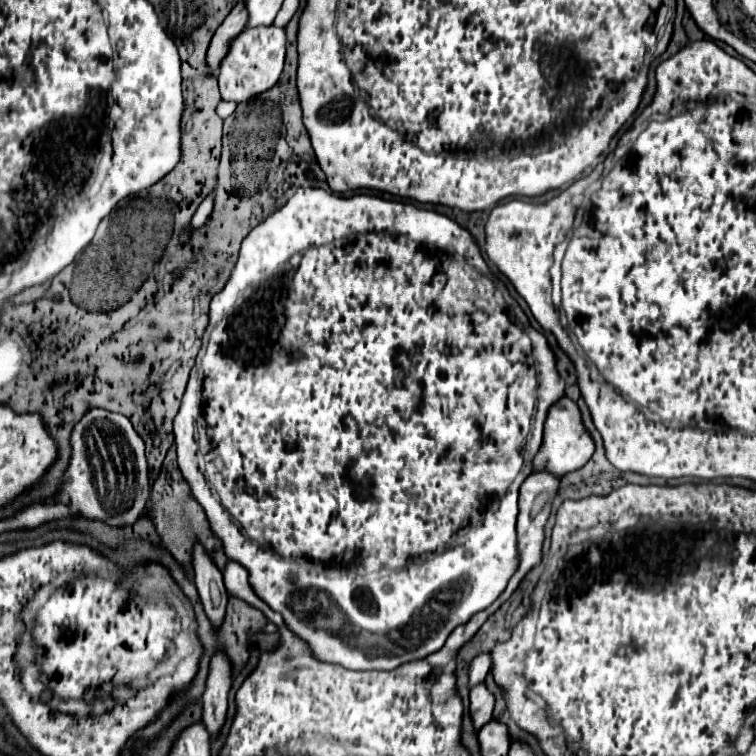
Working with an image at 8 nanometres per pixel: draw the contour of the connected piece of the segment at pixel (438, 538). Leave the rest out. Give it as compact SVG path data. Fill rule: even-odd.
M300 188L278 212L244 238L228 284L210 302L209 324L220 324L216 328L208 325L204 333L197 356L204 355L200 374L192 374L180 412L174 418L178 466L190 482L194 498L206 510L214 534L222 538L226 556L250 570L254 592L272 610L280 612L290 630L306 638L314 656L324 662L350 670L394 670L404 662L422 660L440 650L456 626L488 608L514 574L518 488L532 472L532 458L542 444L546 412L564 396L564 382L558 376L556 358L546 338L526 324L522 314L514 316L504 298L495 298L500 292L495 294L496 284L484 276L488 271L472 234L436 210L370 194L340 198L322 188ZM438 252L460 254L466 261ZM356 632L368 634L372 642L358 642Z

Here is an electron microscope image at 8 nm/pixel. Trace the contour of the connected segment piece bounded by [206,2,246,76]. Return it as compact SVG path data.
M238 2L238 6L234 6L234 10L228 14L228 18L220 24L220 28L216 30L208 54L206 54L206 66L208 66L208 74L216 76L218 68L224 60L224 54L228 52L230 42L244 30L246 26L246 8L242 2Z

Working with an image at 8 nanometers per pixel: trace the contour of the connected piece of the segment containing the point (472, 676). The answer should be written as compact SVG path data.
M478 654L468 668L468 688L474 688L476 684L484 682L488 670L490 670L490 654Z

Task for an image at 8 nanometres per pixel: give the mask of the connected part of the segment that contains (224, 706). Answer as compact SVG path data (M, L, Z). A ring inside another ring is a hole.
M224 654L212 656L210 662L210 674L206 682L206 692L202 696L202 724L210 732L212 738L216 738L226 722L228 712L228 690L232 686L230 676L230 662Z

